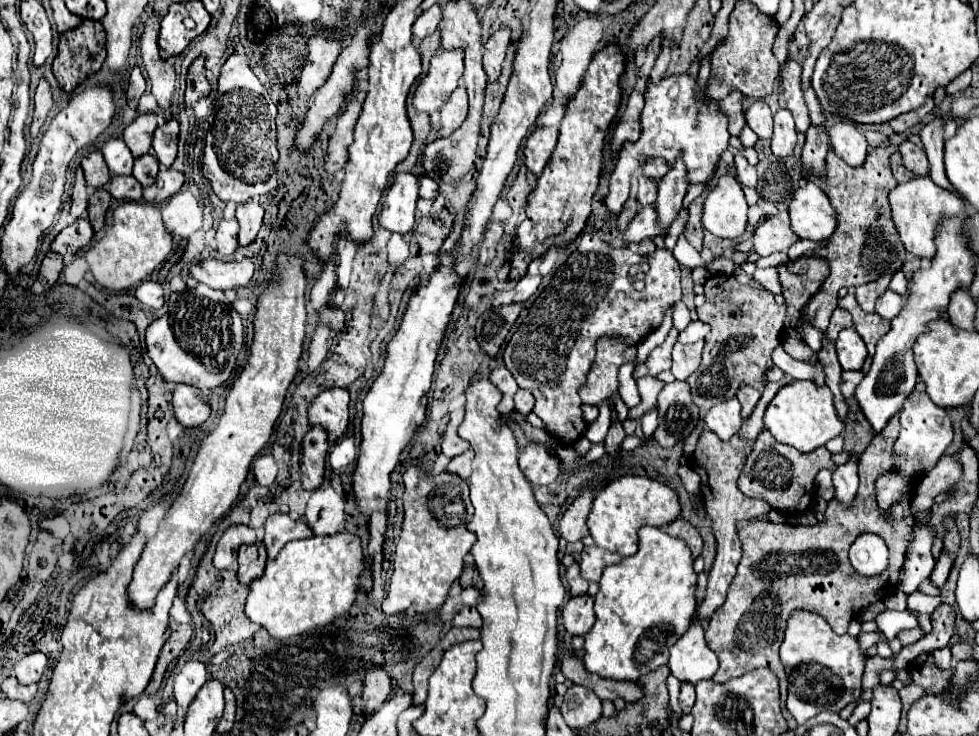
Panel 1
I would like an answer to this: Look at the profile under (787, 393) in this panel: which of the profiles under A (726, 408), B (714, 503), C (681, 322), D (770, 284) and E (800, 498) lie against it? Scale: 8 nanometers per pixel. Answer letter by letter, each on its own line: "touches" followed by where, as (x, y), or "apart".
A: apart
B: touches (770, 401)
C: apart
D: apart
E: touches (790, 445)

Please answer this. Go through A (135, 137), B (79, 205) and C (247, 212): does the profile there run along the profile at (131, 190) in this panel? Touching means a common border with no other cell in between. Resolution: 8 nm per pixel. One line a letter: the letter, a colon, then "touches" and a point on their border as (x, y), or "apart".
A: apart
B: apart
C: apart

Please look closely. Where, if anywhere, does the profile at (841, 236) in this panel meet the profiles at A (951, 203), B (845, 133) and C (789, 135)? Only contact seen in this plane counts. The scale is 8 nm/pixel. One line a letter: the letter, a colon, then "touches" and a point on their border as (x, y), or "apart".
A: touches (893, 222)
B: touches (848, 163)
C: apart

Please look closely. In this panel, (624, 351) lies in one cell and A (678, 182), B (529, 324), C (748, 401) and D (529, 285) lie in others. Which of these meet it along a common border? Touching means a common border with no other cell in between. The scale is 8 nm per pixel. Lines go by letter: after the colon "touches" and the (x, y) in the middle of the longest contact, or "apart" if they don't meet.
A: apart
B: touches (594, 359)
C: apart
D: apart

